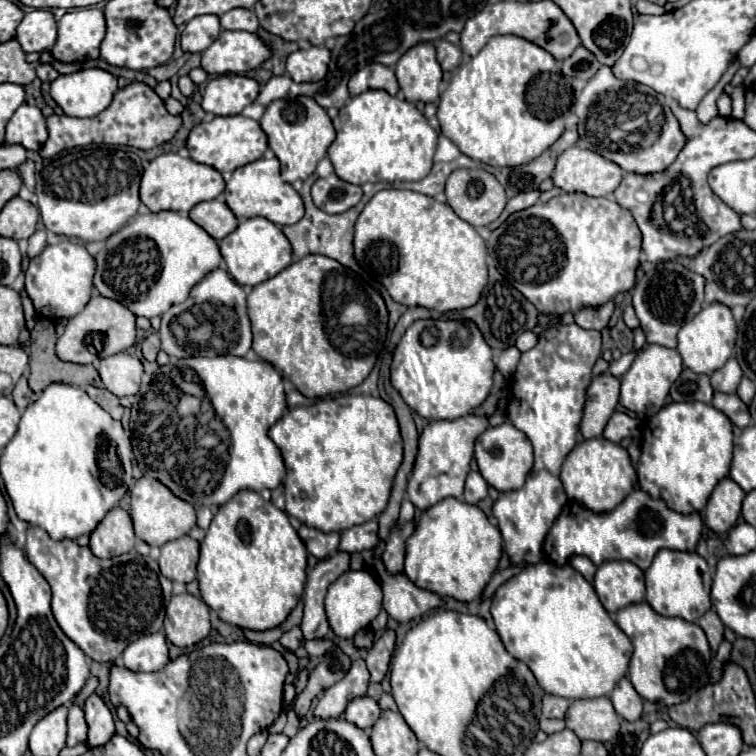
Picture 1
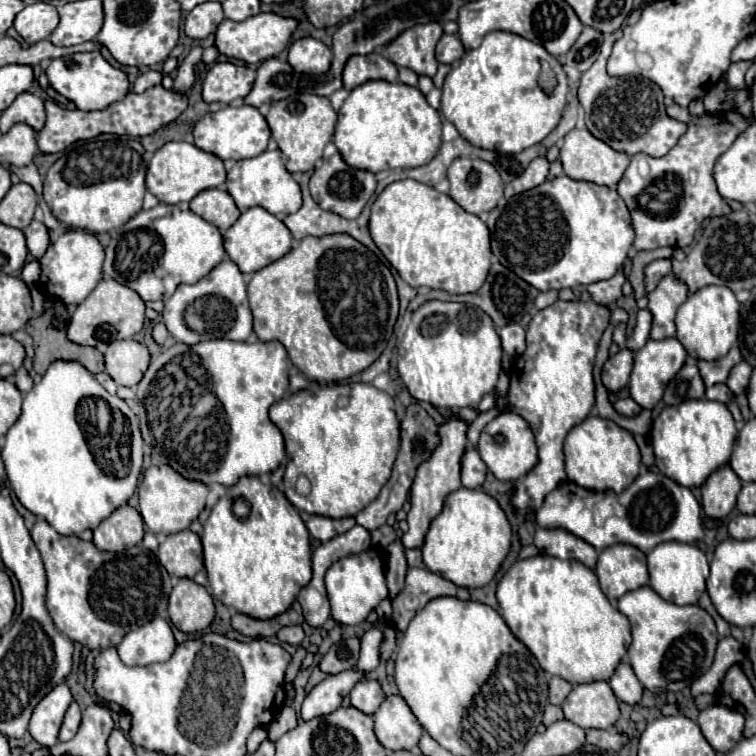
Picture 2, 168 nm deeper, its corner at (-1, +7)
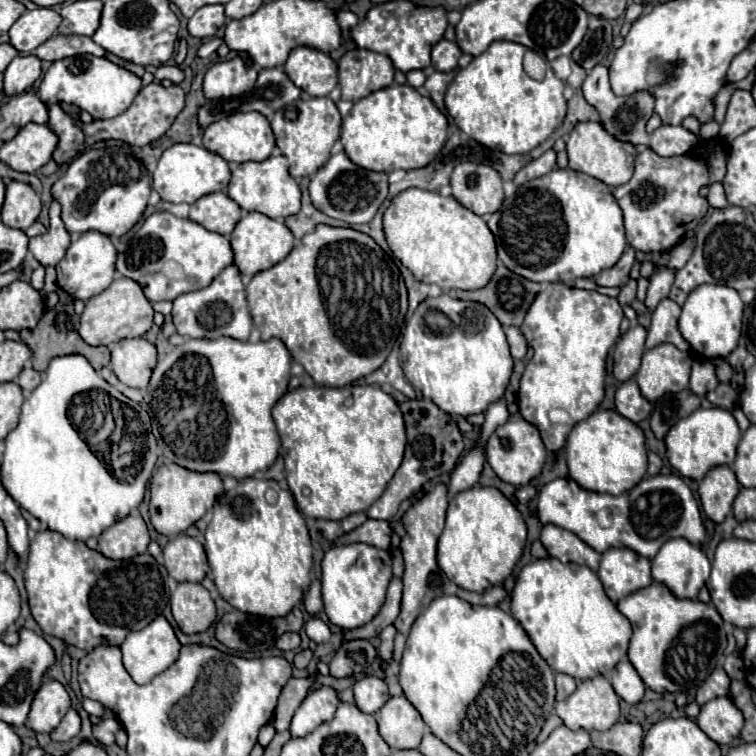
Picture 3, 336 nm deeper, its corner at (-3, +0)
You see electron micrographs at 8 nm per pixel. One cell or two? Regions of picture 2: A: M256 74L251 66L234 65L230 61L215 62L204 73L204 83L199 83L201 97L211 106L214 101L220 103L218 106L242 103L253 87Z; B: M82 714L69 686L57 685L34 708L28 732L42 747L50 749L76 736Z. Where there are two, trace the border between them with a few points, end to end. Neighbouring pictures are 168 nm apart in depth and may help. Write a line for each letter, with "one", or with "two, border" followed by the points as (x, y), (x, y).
A: one
B: two, border (72, 699), (65, 710), (59, 728), (57, 735), (59, 741)

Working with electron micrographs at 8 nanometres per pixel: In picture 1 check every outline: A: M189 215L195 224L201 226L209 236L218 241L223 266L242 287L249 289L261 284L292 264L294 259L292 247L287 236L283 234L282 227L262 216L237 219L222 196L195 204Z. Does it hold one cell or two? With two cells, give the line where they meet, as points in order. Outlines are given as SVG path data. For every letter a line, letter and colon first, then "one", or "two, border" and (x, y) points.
A: two, border (240, 220), (229, 233), (218, 241)

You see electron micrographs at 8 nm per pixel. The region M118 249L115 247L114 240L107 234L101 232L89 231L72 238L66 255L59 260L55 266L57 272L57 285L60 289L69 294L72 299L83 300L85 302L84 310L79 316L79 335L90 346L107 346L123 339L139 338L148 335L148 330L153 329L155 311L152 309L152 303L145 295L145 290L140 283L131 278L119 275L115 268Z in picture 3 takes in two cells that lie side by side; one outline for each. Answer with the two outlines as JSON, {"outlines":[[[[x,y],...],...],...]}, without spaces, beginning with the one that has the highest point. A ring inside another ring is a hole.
{"outlines":[[[[89,231],[74,236],[66,255],[55,266],[58,287],[67,292],[72,299],[83,300],[86,303],[93,296],[106,290],[117,277],[115,268],[117,256],[118,249],[115,247],[114,240],[107,234]]],[[[118,274],[106,290],[86,301],[79,316],[79,335],[90,346],[107,347],[123,339],[146,336],[148,334],[144,332],[154,328],[152,307],[140,283]]]]}

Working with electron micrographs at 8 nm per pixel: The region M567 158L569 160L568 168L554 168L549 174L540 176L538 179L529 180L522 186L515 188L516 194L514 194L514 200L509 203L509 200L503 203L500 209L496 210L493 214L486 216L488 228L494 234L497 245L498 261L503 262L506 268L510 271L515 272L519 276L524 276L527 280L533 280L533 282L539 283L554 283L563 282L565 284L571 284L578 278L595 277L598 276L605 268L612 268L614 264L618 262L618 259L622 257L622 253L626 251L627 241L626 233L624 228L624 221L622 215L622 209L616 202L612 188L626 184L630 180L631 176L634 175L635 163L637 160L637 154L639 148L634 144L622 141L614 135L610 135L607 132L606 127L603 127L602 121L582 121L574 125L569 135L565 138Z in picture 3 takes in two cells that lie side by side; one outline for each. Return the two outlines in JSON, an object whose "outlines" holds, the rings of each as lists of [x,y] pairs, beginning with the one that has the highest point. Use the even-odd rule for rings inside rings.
{"outlines":[[[[602,121],[578,122],[566,136],[565,143],[569,168],[572,168],[572,170],[584,172],[587,176],[602,180],[604,184],[611,188],[626,184],[634,175],[639,148],[610,135],[606,127],[603,127]]],[[[554,168],[549,174],[529,180],[515,188],[514,200],[503,203],[500,209],[486,216],[488,228],[494,234],[498,261],[527,280],[539,283],[563,282],[571,284],[578,278],[598,276],[605,268],[612,268],[626,251],[627,241],[622,209],[616,202],[612,188],[572,168]]]]}

